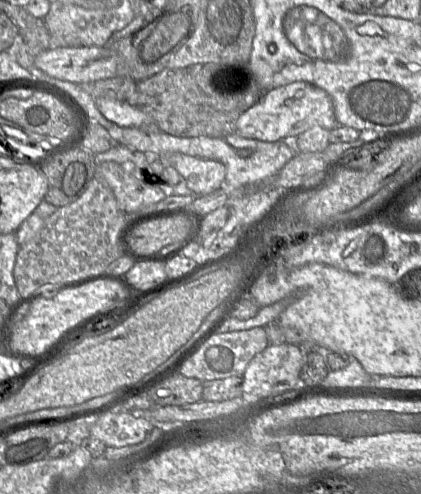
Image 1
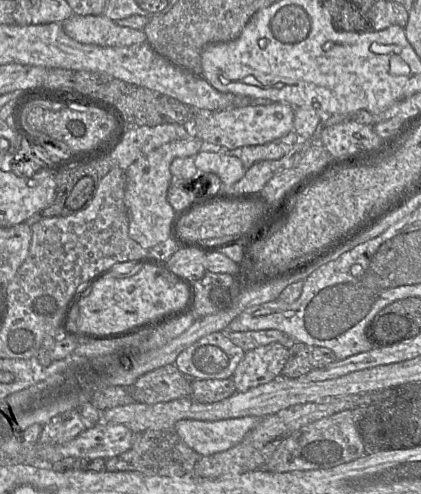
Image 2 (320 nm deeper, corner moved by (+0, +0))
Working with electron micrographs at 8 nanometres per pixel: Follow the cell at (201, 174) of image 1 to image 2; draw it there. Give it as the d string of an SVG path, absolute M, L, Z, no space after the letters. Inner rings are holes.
M199 152L194 163L200 173L216 174L224 185L232 185L246 173L242 161L224 153Z

